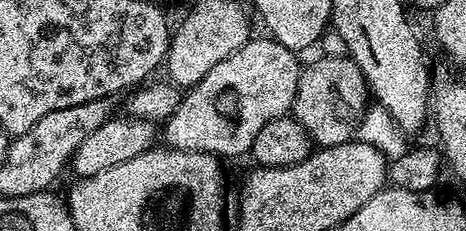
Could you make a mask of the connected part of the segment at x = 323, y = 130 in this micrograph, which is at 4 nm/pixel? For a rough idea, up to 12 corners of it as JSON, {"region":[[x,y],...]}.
{"region":[[351,56],[301,67],[290,112],[313,145],[355,137],[370,103]]}

